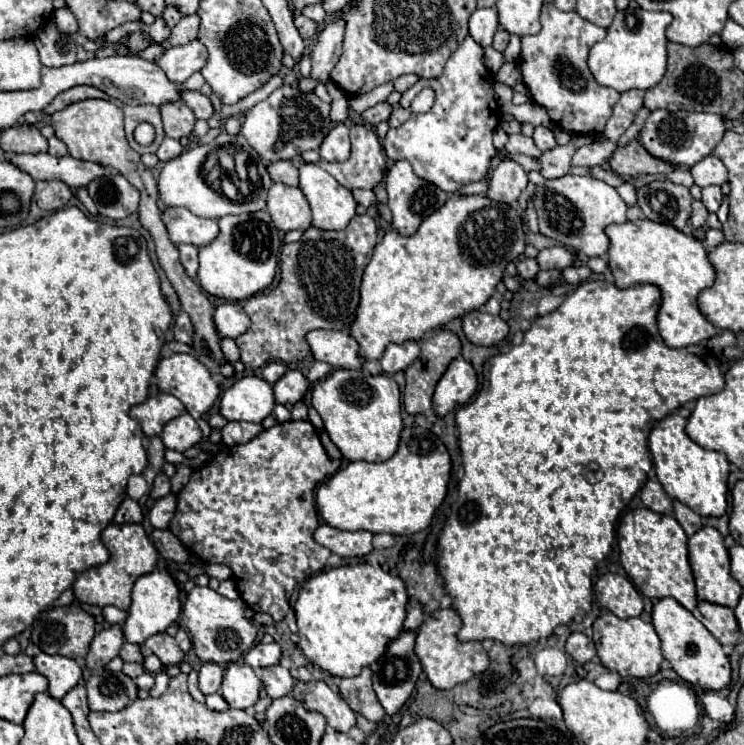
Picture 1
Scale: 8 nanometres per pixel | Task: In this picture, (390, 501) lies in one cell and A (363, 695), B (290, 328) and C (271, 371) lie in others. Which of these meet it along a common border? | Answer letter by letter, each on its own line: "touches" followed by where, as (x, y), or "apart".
A: apart
B: apart
C: apart

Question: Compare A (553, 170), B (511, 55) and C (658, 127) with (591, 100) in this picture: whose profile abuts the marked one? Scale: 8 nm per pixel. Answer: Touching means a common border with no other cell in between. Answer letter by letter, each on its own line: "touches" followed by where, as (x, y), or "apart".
A: touches (586, 133)
B: touches (520, 50)
C: apart

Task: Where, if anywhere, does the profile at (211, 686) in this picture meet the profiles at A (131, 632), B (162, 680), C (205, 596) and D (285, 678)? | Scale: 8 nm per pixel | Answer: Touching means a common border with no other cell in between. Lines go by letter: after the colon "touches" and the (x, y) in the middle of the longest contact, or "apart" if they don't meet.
A: apart
B: apart
C: touches (216, 663)
D: apart

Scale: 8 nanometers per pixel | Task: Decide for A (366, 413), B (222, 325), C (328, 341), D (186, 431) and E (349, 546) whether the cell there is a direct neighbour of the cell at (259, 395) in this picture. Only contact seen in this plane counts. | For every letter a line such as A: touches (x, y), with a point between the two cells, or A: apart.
A: apart
B: apart
C: apart
D: apart
E: apart

